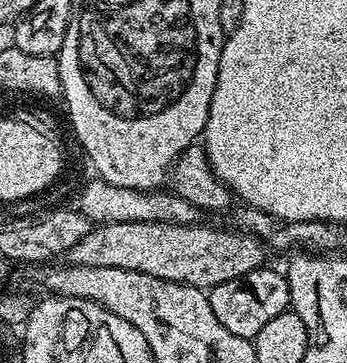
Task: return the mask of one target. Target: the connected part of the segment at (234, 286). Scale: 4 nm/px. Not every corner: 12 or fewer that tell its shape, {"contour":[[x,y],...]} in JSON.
{"contour":[[252,270],[208,291],[215,320],[257,337],[291,306],[289,279]]}

